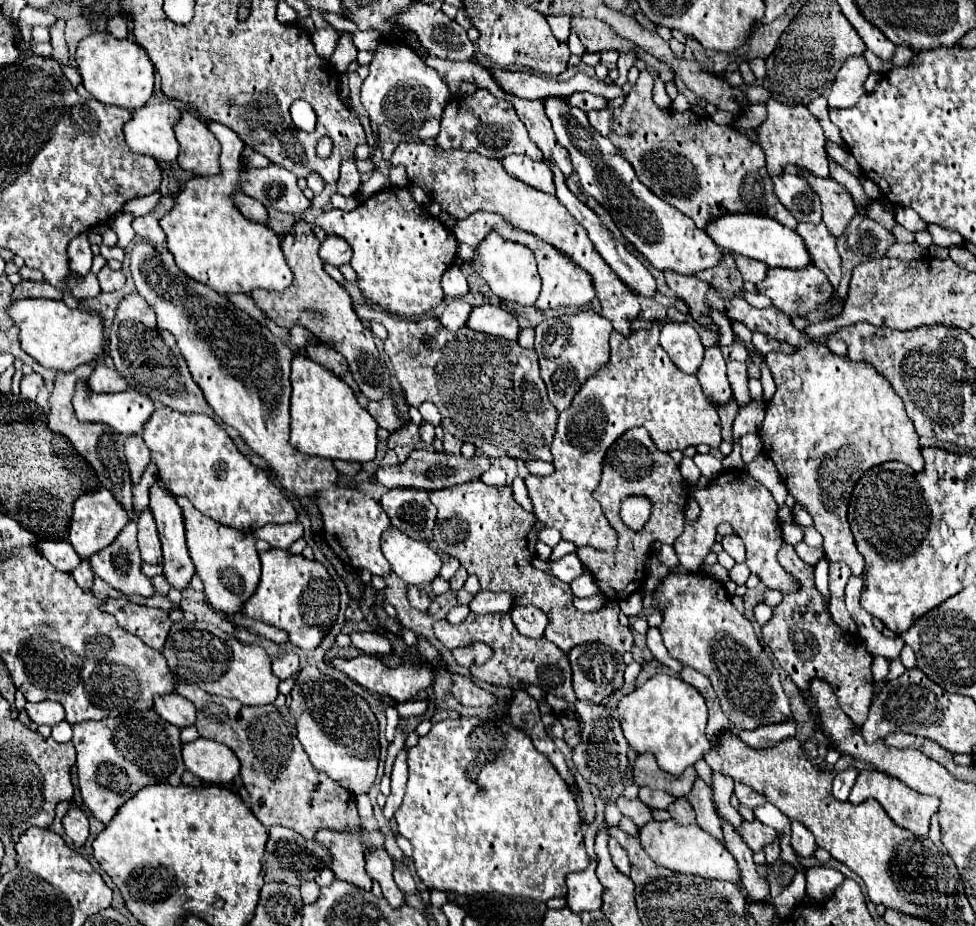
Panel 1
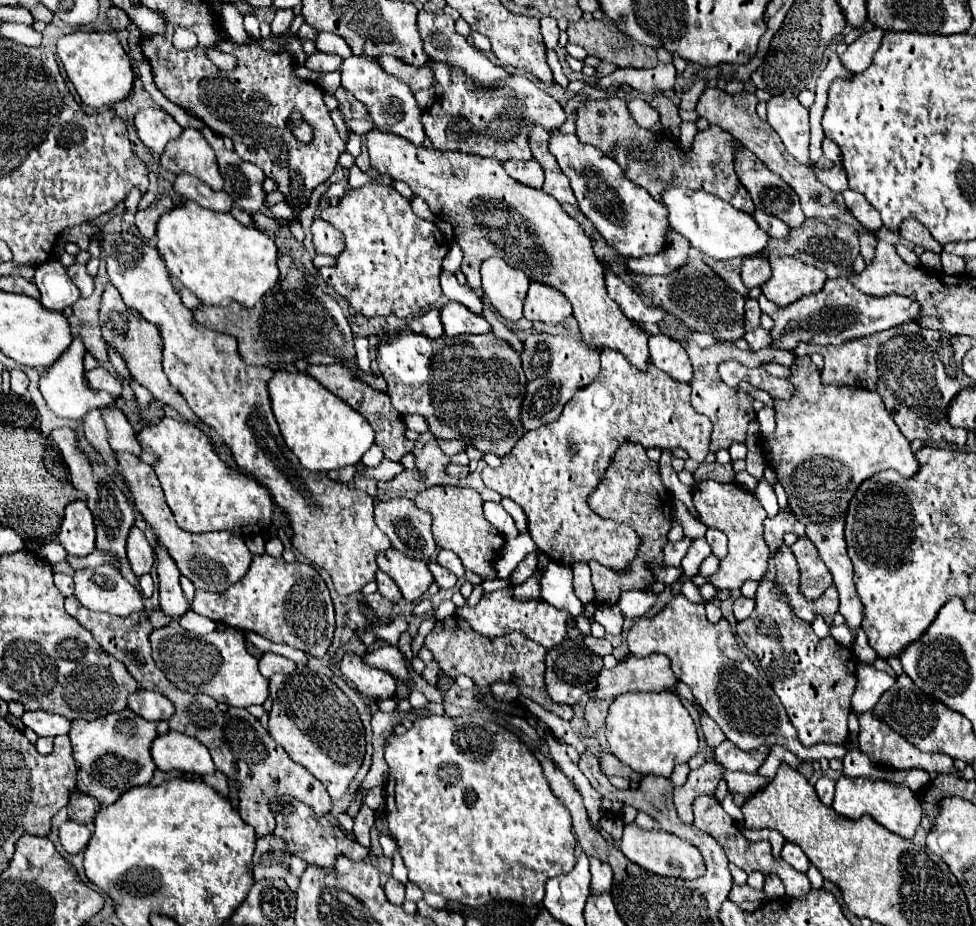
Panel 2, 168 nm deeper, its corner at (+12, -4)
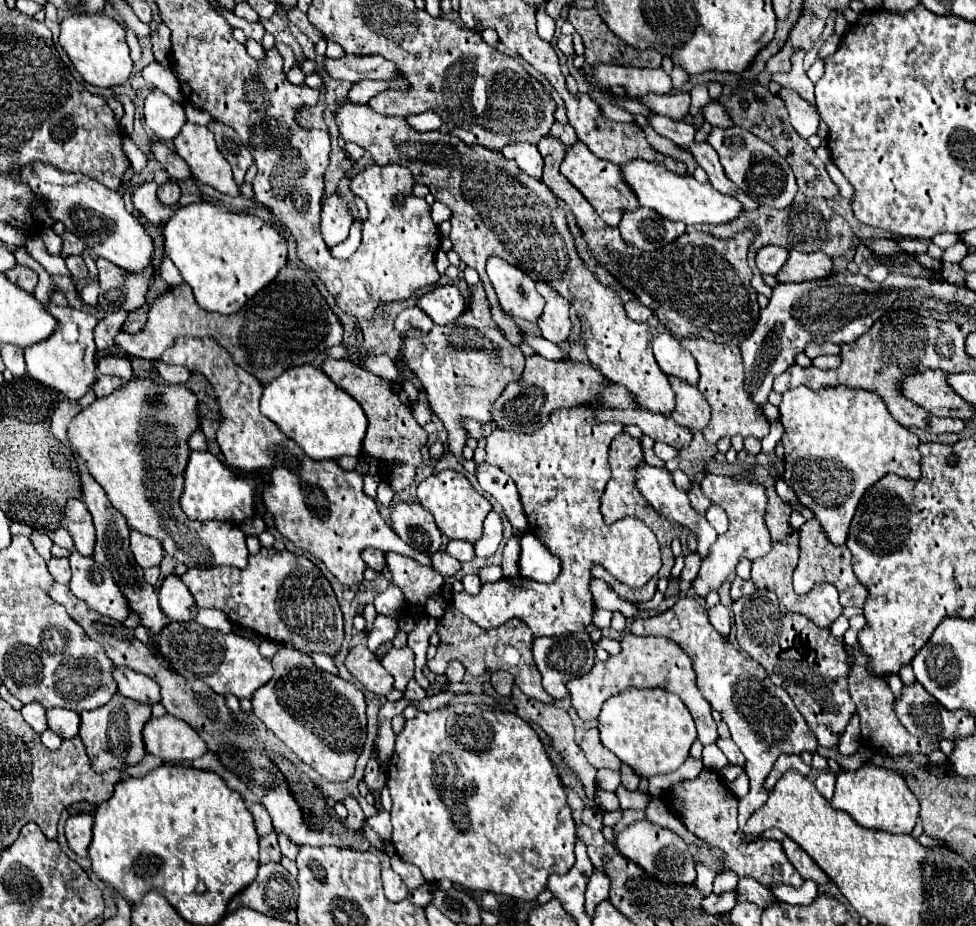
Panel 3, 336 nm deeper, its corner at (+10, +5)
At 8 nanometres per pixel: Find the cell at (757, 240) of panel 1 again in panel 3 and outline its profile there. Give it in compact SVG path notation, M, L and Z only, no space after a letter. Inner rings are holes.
M632 161L628 165L622 165L622 173L626 183L634 189L640 205L658 211L670 221L682 221L686 225L724 225L740 217L740 213L744 211L738 199L722 195L710 183L700 183L692 175L680 177L658 163Z

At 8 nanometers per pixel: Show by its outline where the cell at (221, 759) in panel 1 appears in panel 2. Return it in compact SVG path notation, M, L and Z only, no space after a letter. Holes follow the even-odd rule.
M170 730L168 734L160 734L156 742L152 742L152 760L154 764L168 772L180 770L184 774L202 776L212 774L216 770L208 748L202 746L196 738Z

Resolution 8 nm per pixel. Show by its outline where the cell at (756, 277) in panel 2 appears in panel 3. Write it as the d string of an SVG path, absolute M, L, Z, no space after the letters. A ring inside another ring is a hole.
M768 245L768 247L758 249L758 253L756 253L756 267L758 267L762 273L776 275L778 269L786 263L786 259L788 259L788 251L786 251L786 249Z

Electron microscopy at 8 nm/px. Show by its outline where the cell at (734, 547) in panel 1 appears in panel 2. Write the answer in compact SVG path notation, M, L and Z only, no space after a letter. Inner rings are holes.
M708 528L706 540L708 540L710 548L712 548L712 554L718 556L718 558L724 558L724 552L728 552L728 548L726 548L726 534L722 530L718 530L718 528Z

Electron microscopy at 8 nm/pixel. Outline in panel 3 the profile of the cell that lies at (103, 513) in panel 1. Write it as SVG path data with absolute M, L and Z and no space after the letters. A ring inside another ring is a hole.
M70 499L66 503L66 529L74 539L74 545L80 555L92 557L94 551L94 525L90 511L80 499Z

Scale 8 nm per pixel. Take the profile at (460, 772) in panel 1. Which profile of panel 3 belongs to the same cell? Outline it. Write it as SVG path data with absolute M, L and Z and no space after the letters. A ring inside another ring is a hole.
M448 705L444 709L436 711L418 711L414 719L408 719L404 729L396 735L396 751L388 765L388 789L392 797L392 843L396 847L396 853L420 867L428 883L438 883L442 879L450 879L452 883L458 883L472 891L488 891L494 895L510 895L518 899L532 901L546 889L546 881L552 874L564 874L574 865L574 843L576 843L576 823L572 819L572 809L566 803L566 793L562 789L558 771L552 767L552 761L548 759L542 741L534 733L534 729L520 719L514 713L490 709L482 705Z

